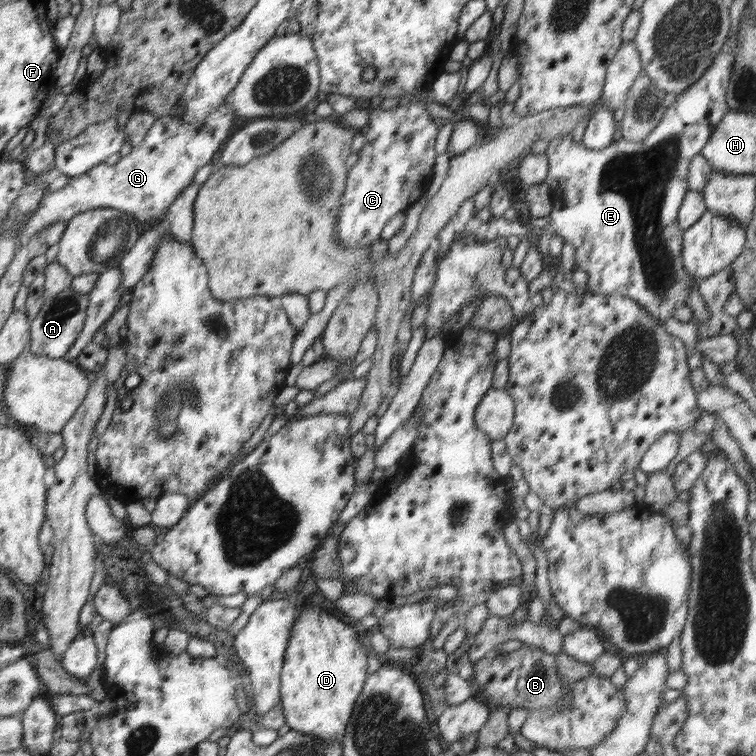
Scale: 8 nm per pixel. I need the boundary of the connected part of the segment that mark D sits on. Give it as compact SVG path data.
M305 606L301 611L296 616L297 620L294 621L285 650L279 704L283 708L283 717L288 728L303 732L311 740L321 738L327 744L339 744L344 740L356 699L360 696L369 675L369 645L359 639L362 632L353 621L351 624L344 624L342 620L338 620L332 614L327 614L320 607Z

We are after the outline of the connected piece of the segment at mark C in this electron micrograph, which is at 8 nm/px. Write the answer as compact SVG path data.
M327 94L325 101L339 116L355 107L368 111L367 125L361 130L366 145L358 154L360 158L356 165L348 171L335 232L337 241L345 247L368 247L378 240L382 228L394 214L406 211L424 196L430 184L434 159L438 156L435 151L438 126L420 97L389 110L341 94Z

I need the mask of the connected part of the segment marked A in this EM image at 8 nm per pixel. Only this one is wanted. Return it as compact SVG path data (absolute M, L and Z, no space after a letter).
M71 287L62 290L62 293L56 296L45 297L39 313L30 320L30 338L27 350L40 356L63 358L81 335L88 305L89 296L75 292Z

